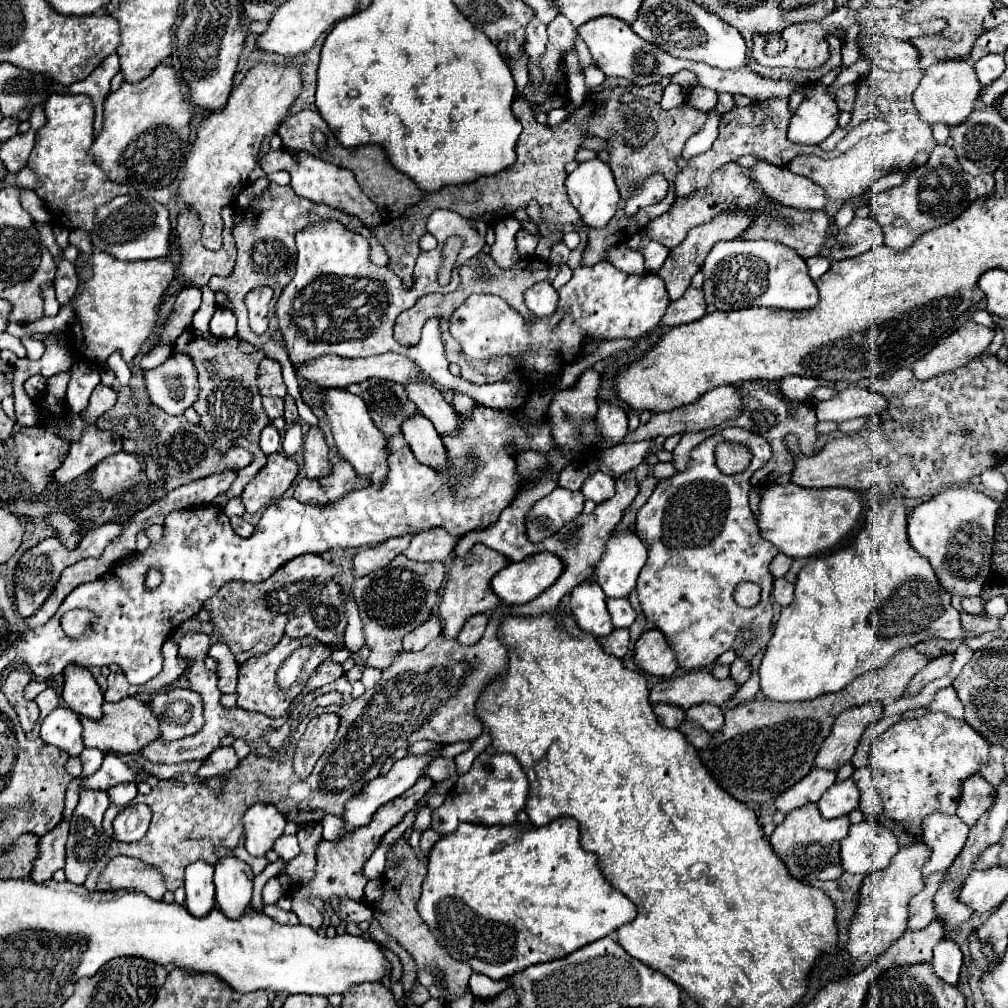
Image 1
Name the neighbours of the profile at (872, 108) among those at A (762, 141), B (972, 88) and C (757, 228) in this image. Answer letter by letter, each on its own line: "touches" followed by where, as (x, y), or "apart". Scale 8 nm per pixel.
A: touches (802, 154)
B: touches (914, 104)
C: touches (826, 214)

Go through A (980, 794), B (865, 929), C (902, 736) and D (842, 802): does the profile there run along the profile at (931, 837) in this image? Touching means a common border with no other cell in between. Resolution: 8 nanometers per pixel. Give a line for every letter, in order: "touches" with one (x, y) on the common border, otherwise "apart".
A: touches (962, 819)
B: touches (928, 858)
C: touches (928, 815)
D: apart

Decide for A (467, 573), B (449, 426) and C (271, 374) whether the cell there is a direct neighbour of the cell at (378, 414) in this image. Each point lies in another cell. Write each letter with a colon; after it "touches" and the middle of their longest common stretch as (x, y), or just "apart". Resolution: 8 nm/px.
A: apart
B: touches (409, 399)
C: apart

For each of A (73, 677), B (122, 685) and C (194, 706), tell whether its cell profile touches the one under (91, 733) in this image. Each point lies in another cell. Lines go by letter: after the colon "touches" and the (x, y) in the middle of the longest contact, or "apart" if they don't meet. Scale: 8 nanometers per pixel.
A: touches (92, 718)
B: touches (119, 699)
C: touches (156, 719)

